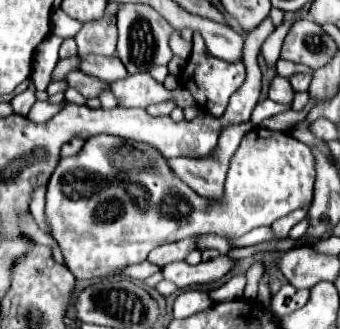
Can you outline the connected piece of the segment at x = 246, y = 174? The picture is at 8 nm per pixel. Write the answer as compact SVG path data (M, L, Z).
M254 128L242 138L240 148L230 160L222 198L212 200L198 196L192 188L182 184L152 146L118 136L98 134L88 138L76 156L60 160L56 166L48 182L44 216L50 236L60 244L66 266L76 276L76 280L104 278L108 274L116 274L124 266L146 260L152 248L166 242L202 234L218 234L232 240L258 226L270 226L278 218L312 202L314 174L314 156L306 144L284 132Z

